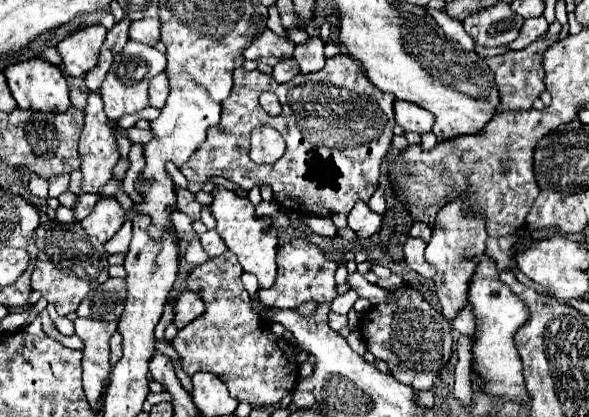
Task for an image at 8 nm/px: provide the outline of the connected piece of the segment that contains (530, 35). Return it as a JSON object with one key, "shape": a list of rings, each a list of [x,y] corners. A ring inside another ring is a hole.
{"shape":[[[538,17],[538,19],[526,19],[522,29],[520,29],[520,35],[508,45],[510,51],[518,51],[518,49],[524,49],[528,47],[532,41],[536,41],[540,35],[544,35],[548,31],[548,23],[544,17]]]}

